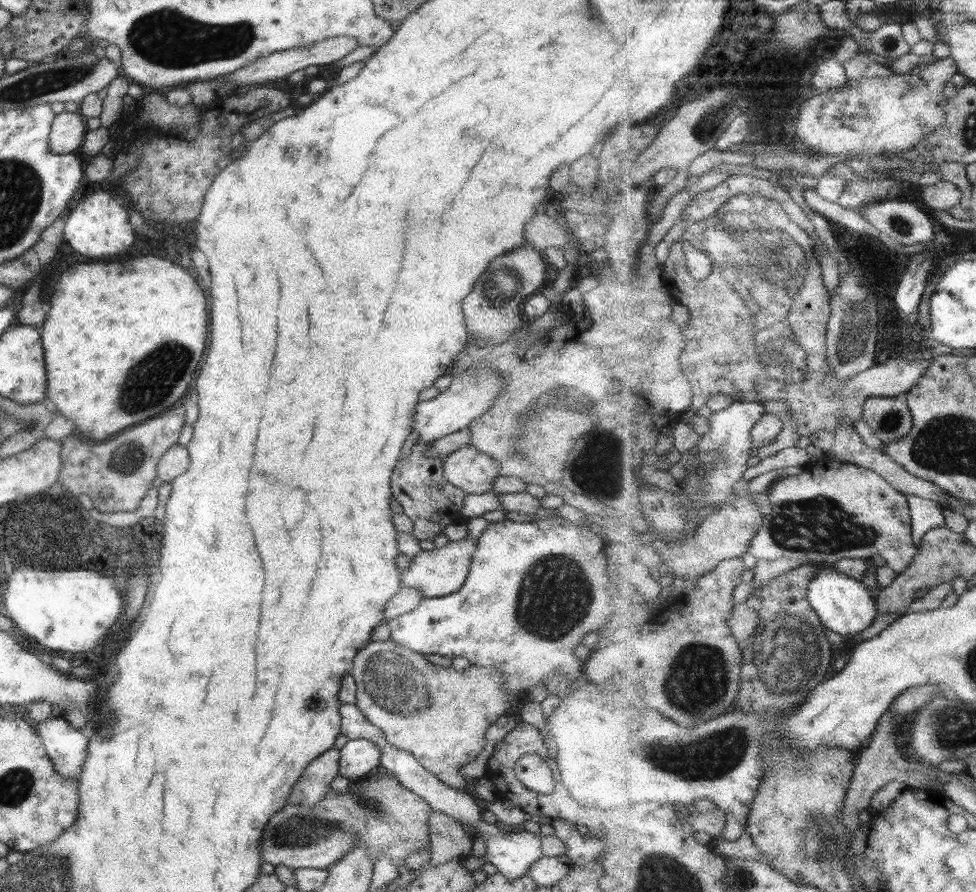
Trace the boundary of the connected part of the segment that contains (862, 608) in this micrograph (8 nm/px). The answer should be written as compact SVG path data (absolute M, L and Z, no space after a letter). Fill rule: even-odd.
M833 566L818 568L815 579L809 585L808 595L826 628L848 640L851 634L858 634L871 627L879 614L876 597L865 584L835 570Z

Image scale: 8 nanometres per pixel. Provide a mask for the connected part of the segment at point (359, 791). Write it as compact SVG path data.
M378 765L378 771L368 778L351 780L345 793L331 793L328 788L326 796L315 806L293 806L285 804L283 808L274 812L265 823L260 834L258 851L260 862L267 862L277 866L281 864L291 869L314 868L327 869L339 860L351 847L363 842L368 850L370 859L376 856L388 856L395 864L401 863L411 853L425 848L428 840L428 812L429 806L419 799L413 792L405 789L390 771Z

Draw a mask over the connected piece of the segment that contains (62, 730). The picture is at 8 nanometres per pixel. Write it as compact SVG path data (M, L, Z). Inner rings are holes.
M50 716L37 722L34 732L41 739L53 770L60 778L78 780L88 745L82 730L73 728L61 716Z

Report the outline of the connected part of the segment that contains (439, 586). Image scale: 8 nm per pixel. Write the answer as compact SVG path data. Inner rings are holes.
M466 537L461 541L449 541L443 548L419 552L415 557L408 559L407 570L401 573L401 587L417 589L422 598L437 598L457 592L465 582L470 557L474 554L475 548L477 548L477 540Z

